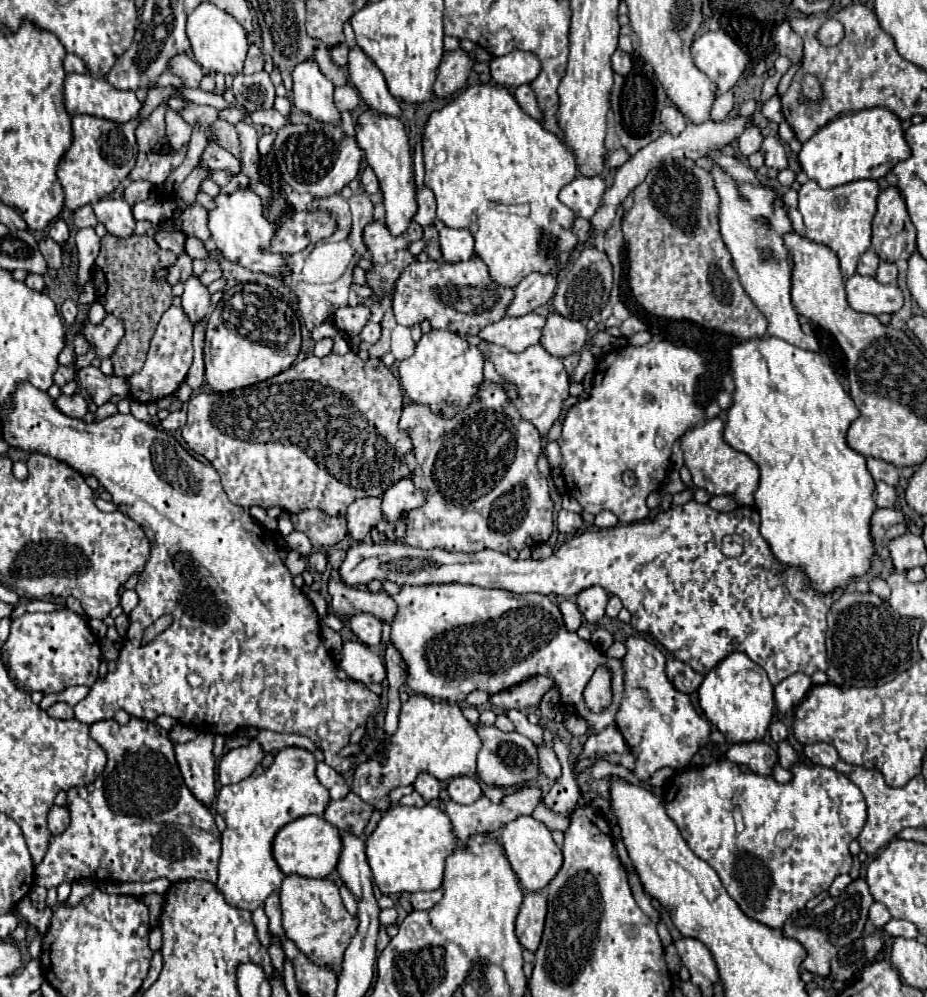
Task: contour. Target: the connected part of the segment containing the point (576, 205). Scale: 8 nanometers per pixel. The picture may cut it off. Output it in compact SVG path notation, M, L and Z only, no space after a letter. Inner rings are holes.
M579 175L569 185L565 185L561 189L559 199L569 209L573 209L577 217L591 219L595 215L595 211L601 207L601 199L603 199L605 189L607 189L607 185L601 175L595 175L595 177Z

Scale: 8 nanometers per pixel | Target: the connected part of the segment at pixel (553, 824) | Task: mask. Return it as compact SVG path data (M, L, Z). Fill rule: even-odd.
M539 805L535 811L533 811L533 817L541 823L545 823L551 831L565 831L569 827L569 817L567 815L559 815L559 813L553 813L549 809L545 809L545 805Z

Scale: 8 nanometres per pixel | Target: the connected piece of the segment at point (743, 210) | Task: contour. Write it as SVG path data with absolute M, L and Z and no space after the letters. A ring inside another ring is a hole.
M721 167L711 169L719 197L721 197L721 235L727 245L727 249L733 255L733 265L739 273L741 285L755 303L755 307L765 315L767 319L767 335L785 339L791 345L797 345L807 351L819 351L817 337L807 337L799 325L799 315L793 309L791 303L791 269L793 261L787 257L787 249L783 245L783 235L789 233L791 221L783 207L777 207L777 193L769 189L767 185L753 187L749 183L737 183L731 179ZM747 197L747 201L741 199ZM763 219L769 219L771 229L763 225Z

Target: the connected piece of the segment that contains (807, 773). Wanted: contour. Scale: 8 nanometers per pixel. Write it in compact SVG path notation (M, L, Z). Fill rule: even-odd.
M719 759L709 767L691 767L687 773L681 773L665 785L667 815L675 821L691 851L719 873L723 887L747 917L773 929L781 929L793 911L805 909L809 899L829 889L837 875L849 873L853 863L849 843L857 839L867 817L867 805L861 791L843 773L821 765L809 767L805 763L791 767L791 773L793 781L781 785L773 777L761 777L751 771L745 773L739 765ZM785 829L791 831L793 839L789 849L779 849L775 845L775 837Z

